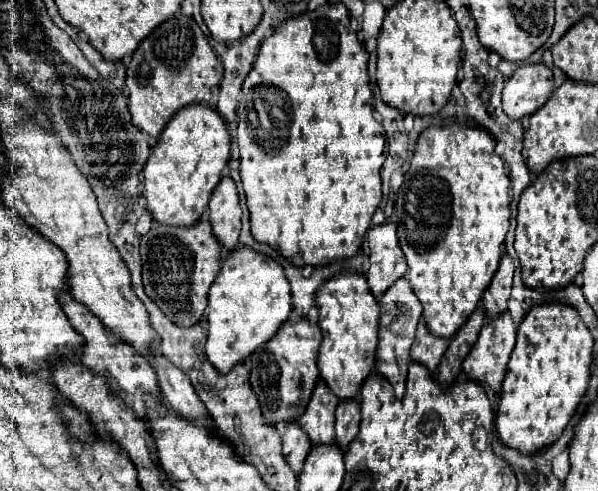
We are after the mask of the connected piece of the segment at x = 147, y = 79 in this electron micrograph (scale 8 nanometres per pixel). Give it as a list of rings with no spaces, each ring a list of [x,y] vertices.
[[[173,17],[157,27],[133,53],[127,65],[129,111],[137,129],[159,137],[169,119],[193,103],[209,103],[211,89],[221,83],[223,65],[207,37],[191,17]]]

